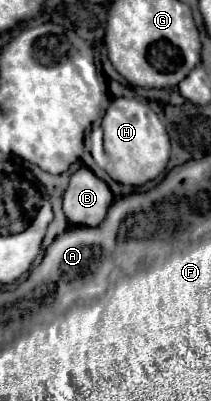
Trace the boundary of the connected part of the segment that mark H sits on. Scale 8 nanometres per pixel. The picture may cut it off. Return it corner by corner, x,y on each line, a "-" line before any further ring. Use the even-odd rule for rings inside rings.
113,99
105,117
103,117
103,131
105,131
105,153
111,161
111,177
123,185
145,185
147,181
161,175
169,161
169,135
165,125
157,117
157,113
143,101
137,99

